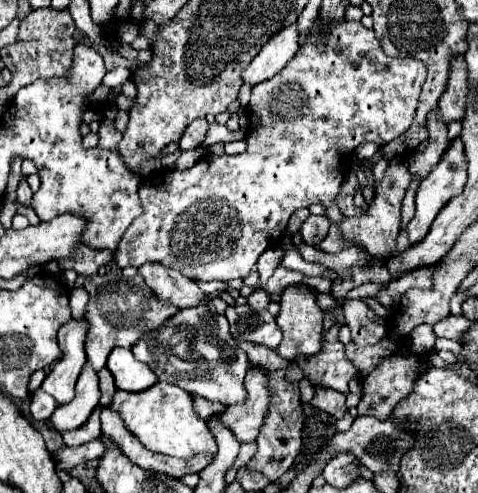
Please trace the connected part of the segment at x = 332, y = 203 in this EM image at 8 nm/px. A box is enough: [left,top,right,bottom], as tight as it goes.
[114,21,426,281]

